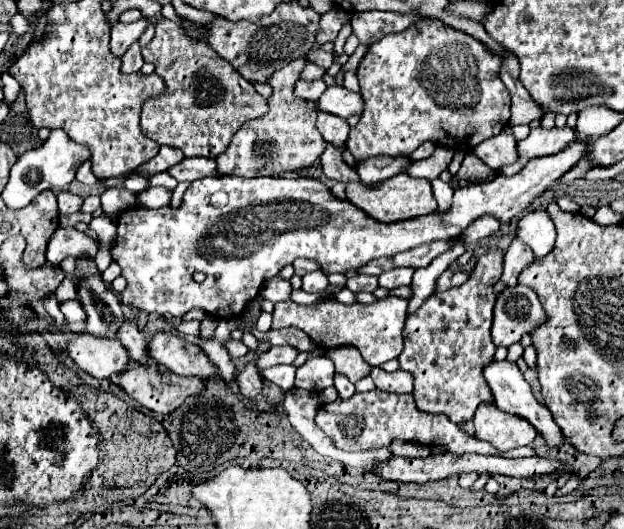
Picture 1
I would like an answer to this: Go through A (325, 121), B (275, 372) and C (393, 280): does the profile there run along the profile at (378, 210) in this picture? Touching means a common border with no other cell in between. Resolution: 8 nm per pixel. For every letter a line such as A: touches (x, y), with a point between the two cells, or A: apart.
A: apart
B: apart
C: apart

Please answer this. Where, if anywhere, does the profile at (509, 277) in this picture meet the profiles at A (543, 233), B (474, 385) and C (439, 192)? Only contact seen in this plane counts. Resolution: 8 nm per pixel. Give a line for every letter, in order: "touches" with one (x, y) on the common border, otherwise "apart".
A: touches (526, 245)
B: touches (502, 266)
C: apart

